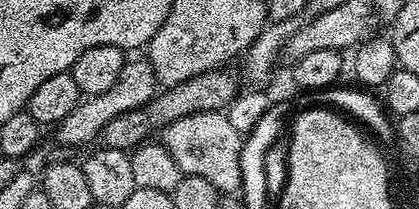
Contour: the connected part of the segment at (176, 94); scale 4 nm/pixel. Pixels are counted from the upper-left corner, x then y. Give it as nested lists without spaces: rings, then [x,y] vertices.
[[[230,69],[209,71],[192,77],[192,81],[184,81],[180,85],[163,90],[148,105],[108,121],[108,125],[102,130],[100,136],[101,146],[129,152],[139,143],[147,142],[153,136],[150,135],[153,131],[161,132],[172,121],[180,121],[180,117],[188,117],[192,113],[204,113],[205,111],[221,111],[229,107],[232,100],[240,94],[240,86],[238,87],[237,77],[226,70]]]

